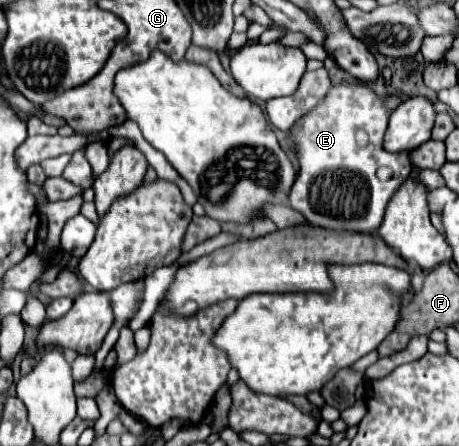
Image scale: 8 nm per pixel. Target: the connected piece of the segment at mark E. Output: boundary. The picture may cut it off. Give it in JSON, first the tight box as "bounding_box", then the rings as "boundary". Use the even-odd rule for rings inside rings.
{"bounding_box":[289,85,413,233],"boundary":[[[333,85],[327,97],[291,129],[299,147],[299,173],[289,193],[289,205],[303,213],[309,223],[375,233],[383,223],[387,203],[413,169],[407,153],[387,153],[383,149],[387,121],[389,117],[369,85]],[[379,167],[393,171],[387,181],[377,177]]]}

